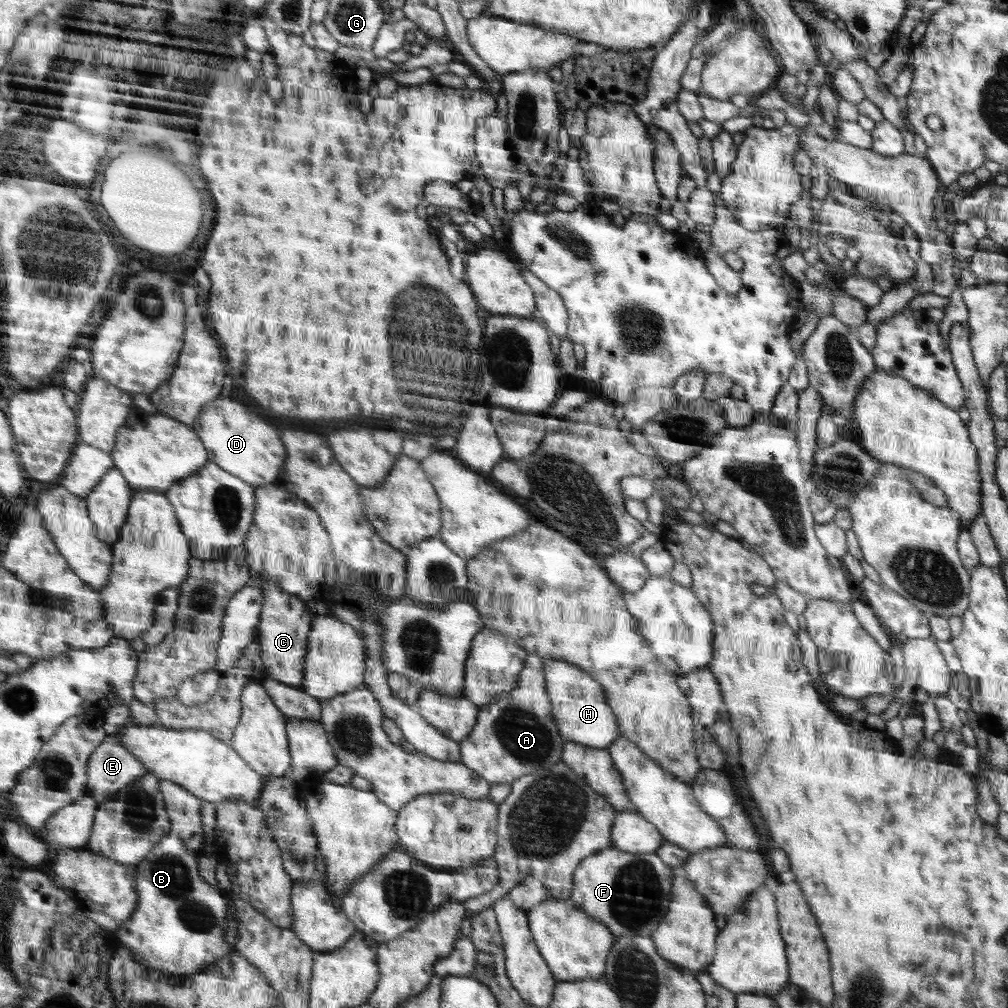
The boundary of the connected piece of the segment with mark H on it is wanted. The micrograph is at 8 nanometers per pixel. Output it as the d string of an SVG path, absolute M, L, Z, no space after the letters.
M546 659L544 662L547 695L551 697L551 711L563 738L592 748L610 747L622 734L618 717L607 703L606 691L599 681L568 661Z

